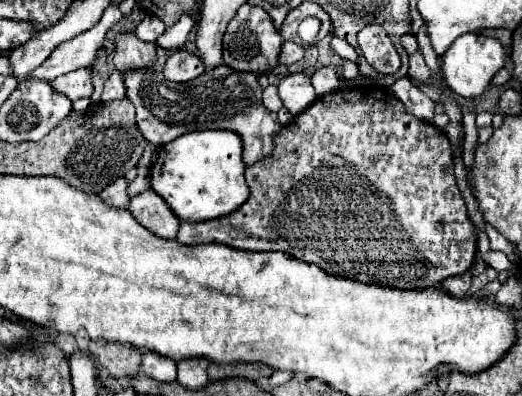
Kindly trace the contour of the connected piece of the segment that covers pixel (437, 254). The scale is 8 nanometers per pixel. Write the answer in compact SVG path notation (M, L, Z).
M345 87L337 89L329 95L319 97L307 111L301 115L295 115L289 125L281 127L281 131L275 135L275 147L273 155L269 159L261 159L261 163L255 163L253 167L245 169L247 185L251 189L251 195L243 207L233 211L227 217L219 217L213 221L203 221L203 223L187 223L183 221L179 225L177 241L183 245L197 245L197 243L223 243L235 249L245 249L245 251L283 251L289 253L295 259L301 259L305 263L313 263L321 267L323 271L345 277L345 279L355 279L363 283L377 283L385 287L399 287L399 289L425 289L425 287L437 287L443 279L461 275L469 271L475 251L477 251L477 231L471 225L467 217L467 207L461 197L461 191L457 187L455 175L453 175L453 155L451 155L451 145L447 135L437 129L433 123L417 119L415 115L407 113L403 103L383 87Z

